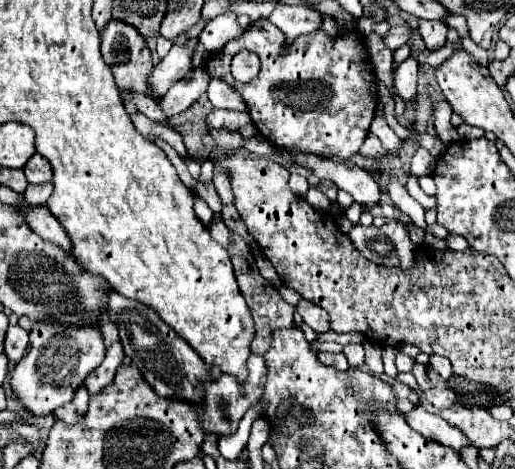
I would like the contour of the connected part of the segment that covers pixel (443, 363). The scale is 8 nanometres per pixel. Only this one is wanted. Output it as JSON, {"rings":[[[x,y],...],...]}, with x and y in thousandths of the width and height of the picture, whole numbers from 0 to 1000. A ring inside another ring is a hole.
{"rings":[[[837,759],[837,780],[856,797],[860,810],[872,810],[872,802],[880,797],[876,772],[868,763],[860,763],[860,759]]]}

